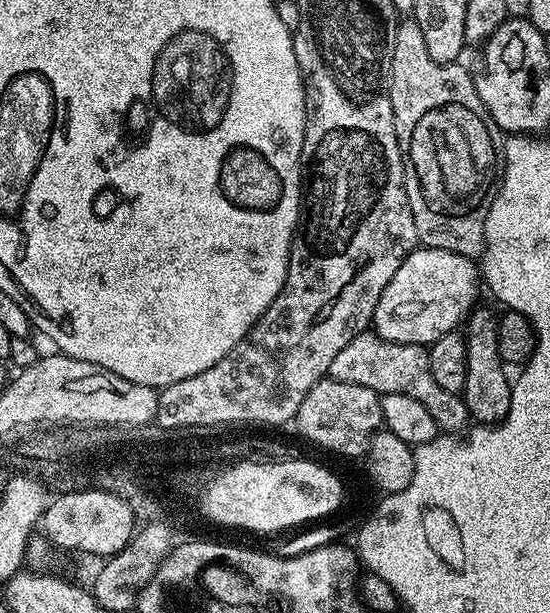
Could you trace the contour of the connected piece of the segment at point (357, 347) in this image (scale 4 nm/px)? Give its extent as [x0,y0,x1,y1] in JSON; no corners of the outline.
[329,333,471,433]

